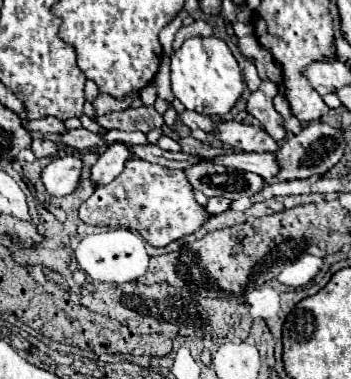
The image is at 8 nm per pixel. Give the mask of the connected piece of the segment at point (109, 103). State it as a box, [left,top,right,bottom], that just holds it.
[93,93,139,113]

